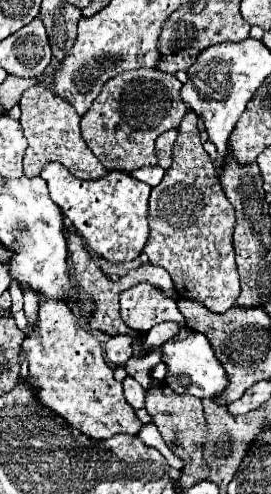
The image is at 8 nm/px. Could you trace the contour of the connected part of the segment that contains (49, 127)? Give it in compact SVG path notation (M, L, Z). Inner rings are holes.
M34 85L22 95L18 105L22 109L20 125L24 129L24 137L28 139L28 149L24 155L24 175L40 175L42 165L48 161L60 161L78 179L100 179L108 173L84 143L80 133L80 115L68 101L42 85Z

